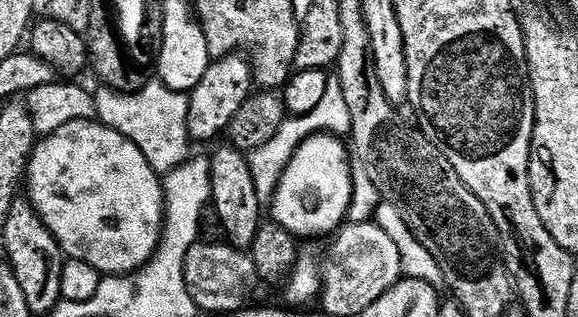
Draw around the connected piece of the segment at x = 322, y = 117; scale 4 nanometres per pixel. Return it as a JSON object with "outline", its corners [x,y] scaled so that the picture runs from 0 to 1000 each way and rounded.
{"outline":[[[581,230],[569,233],[566,249],[567,274],[561,287],[559,315],[547,331],[547,344],[540,344],[540,356],[497,372],[469,445],[460,448],[457,461],[446,464],[431,486],[433,543],[438,552],[438,577],[445,590],[450,628],[464,634],[472,625],[472,609],[481,590],[490,536],[502,514],[512,467],[522,454],[524,442],[536,435],[538,426],[559,423],[561,416],[595,432],[599,420],[607,413],[612,372],[595,309],[593,262]]]}

